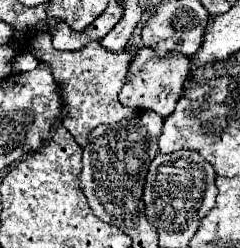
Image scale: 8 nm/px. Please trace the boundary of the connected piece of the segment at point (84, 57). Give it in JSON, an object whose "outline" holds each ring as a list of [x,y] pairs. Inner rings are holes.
{"outline":[[[39,33],[37,39],[33,39],[31,53],[37,57],[37,61],[47,63],[53,69],[53,75],[59,83],[61,105],[65,111],[61,123],[63,127],[67,127],[67,131],[75,137],[79,145],[85,145],[87,135],[101,123],[117,123],[141,115],[143,109],[125,107],[119,103],[119,91],[121,83],[125,83],[125,71],[137,55],[135,47],[123,51],[109,51],[101,45],[101,41],[91,41],[85,49],[79,51],[57,51],[51,45],[51,35]]]}

